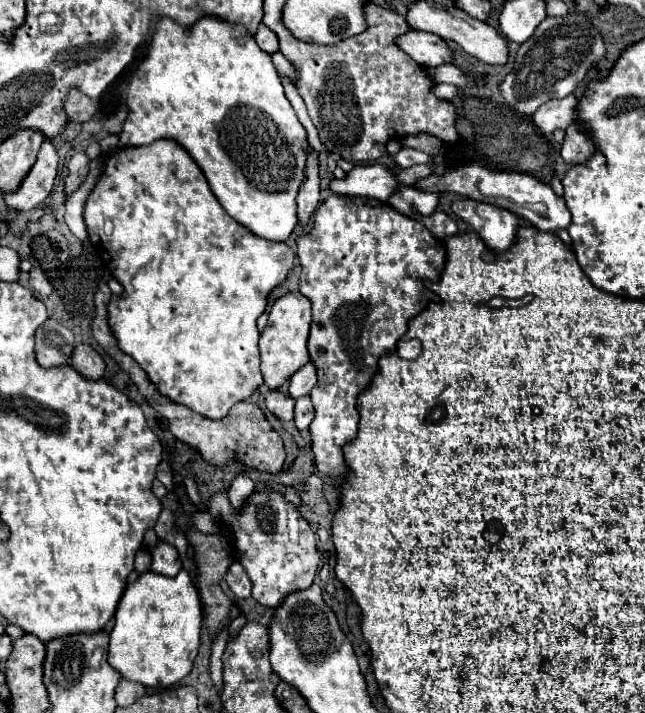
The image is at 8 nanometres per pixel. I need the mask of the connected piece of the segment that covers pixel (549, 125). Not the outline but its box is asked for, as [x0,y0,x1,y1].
[532,94,578,138]

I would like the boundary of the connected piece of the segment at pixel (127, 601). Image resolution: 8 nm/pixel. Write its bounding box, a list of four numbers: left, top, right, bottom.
[108,570,202,688]

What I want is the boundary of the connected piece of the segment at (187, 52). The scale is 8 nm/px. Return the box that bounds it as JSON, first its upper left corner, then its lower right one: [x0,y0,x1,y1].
[120,18,308,242]

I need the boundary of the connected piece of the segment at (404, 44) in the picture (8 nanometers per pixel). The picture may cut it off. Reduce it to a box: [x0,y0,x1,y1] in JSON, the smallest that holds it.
[396,30,454,68]

